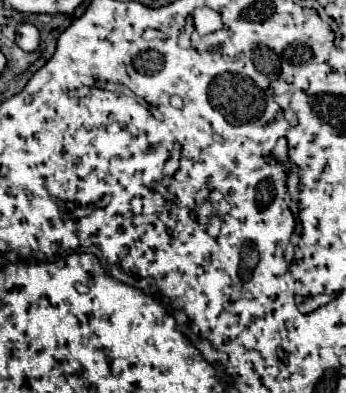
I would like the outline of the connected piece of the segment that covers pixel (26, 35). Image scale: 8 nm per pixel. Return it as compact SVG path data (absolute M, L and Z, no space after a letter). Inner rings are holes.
M22 22L16 30L16 44L26 50L26 52L32 52L38 48L40 44L40 32L34 24L28 24L28 22Z

